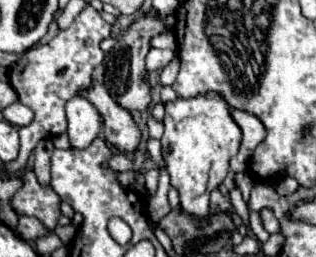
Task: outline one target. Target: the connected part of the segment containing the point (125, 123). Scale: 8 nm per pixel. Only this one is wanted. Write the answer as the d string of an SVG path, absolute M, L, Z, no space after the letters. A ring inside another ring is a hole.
M93 78L93 84L89 88L83 88L79 96L85 96L101 114L103 126L105 126L105 140L113 146L117 146L121 152L133 152L141 142L141 130L133 116L117 106L113 98L107 94L105 86Z

